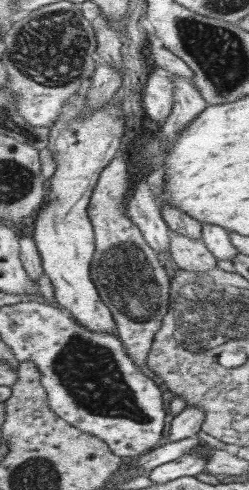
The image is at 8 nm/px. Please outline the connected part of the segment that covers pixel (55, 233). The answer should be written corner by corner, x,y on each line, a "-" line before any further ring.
87,85
80,87
80,91
67,98
62,105
59,115
48,127
46,148
51,152
54,161
54,172
49,178
49,193
43,197
41,207
37,211
33,220
32,240
40,257
40,264
43,273
50,279
55,303
63,311
75,319
81,327
85,327
91,333
111,333
113,335
117,326
111,318
109,309
103,306
101,299
95,290
94,283
89,275
90,261
94,252
94,233
89,223
86,207
89,203
91,192
96,184
100,171
110,162
115,155
115,150
119,145
119,139
123,135
123,113
120,111
119,103
107,102
98,110
93,110
84,116
82,109
86,98
84,89

